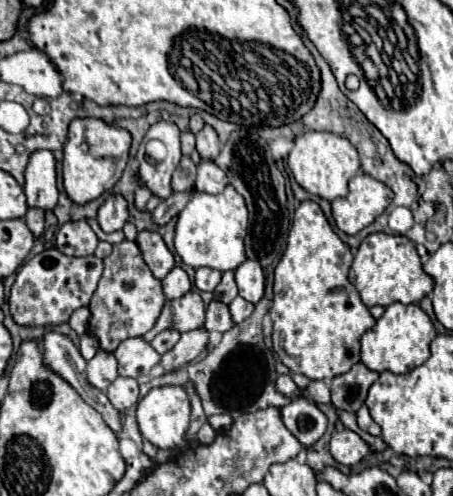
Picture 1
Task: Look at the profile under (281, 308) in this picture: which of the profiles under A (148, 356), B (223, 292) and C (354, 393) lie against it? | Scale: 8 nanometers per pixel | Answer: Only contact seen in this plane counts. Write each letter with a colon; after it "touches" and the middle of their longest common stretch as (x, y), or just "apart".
A: apart
B: apart
C: touches (346, 371)

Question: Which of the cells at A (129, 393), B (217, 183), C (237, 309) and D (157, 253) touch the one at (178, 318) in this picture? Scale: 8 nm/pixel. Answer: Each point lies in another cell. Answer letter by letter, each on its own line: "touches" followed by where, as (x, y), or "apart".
A: apart
B: apart
C: apart
D: apart

